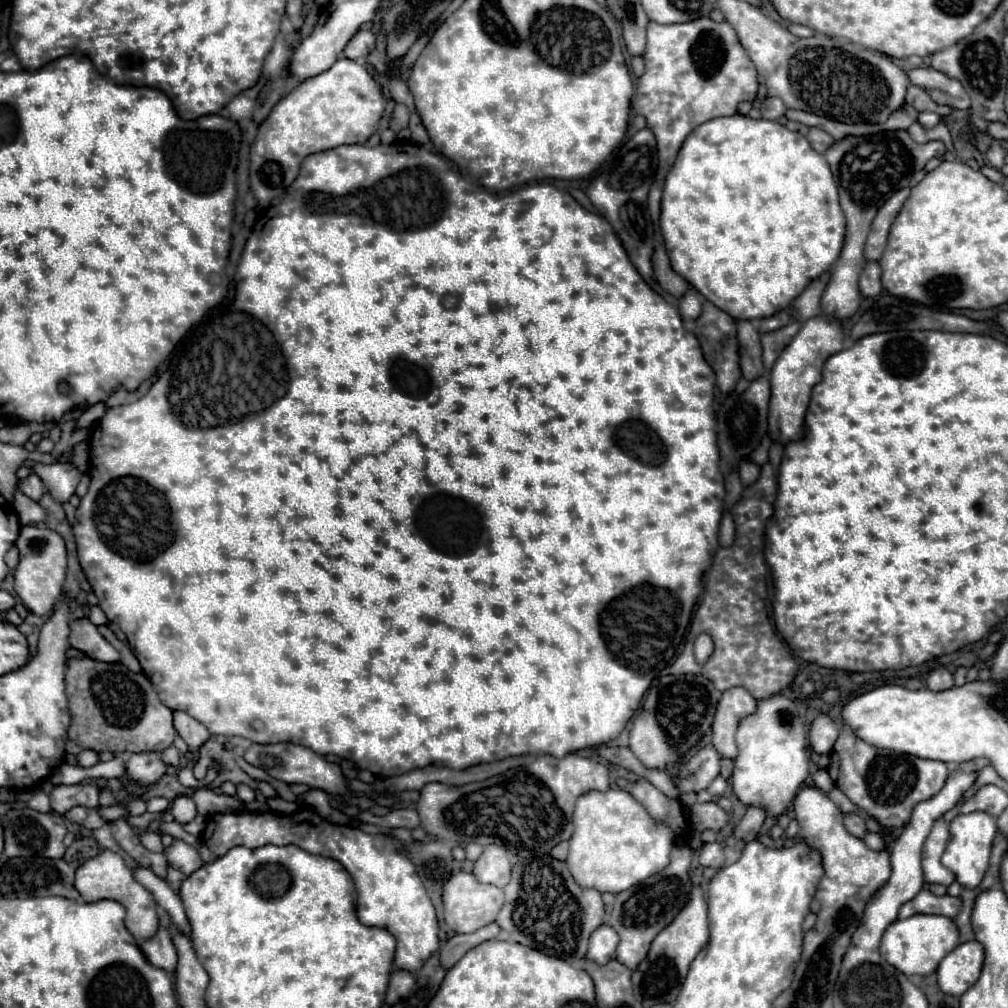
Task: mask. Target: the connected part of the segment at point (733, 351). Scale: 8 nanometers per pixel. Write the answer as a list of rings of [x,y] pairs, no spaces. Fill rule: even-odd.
[[[704,302],[704,310],[702,316],[696,320],[696,330],[694,330],[696,338],[700,340],[704,358],[708,362],[708,366],[714,370],[716,374],[716,384],[720,388],[722,394],[728,394],[734,390],[738,378],[740,378],[740,366],[738,366],[738,342],[736,342],[736,326],[734,320],[722,312],[720,308],[716,308],[712,302]]]

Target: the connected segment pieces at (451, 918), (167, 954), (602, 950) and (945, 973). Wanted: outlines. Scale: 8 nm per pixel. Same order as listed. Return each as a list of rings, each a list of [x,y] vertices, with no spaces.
[[[458,872],[444,884],[442,902],[444,902],[444,918],[450,930],[476,932],[478,928],[484,928],[496,920],[496,914],[504,904],[504,892],[498,886],[478,882],[470,872]]]
[[[160,926],[152,938],[140,942],[140,948],[152,966],[174,972],[178,958],[176,958],[176,948],[172,944],[172,934],[166,926]]]
[[[602,924],[590,934],[590,946],[586,958],[606,964],[610,958],[616,958],[616,946],[618,946],[618,934],[612,926]]]
[[[974,940],[958,944],[936,968],[938,988],[944,994],[962,996],[978,980],[978,970],[982,970],[982,946]]]

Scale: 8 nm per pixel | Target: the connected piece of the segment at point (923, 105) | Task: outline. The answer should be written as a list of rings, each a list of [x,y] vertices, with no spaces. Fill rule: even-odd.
[[[908,86],[906,102],[912,104],[918,112],[922,112],[922,110],[936,110],[938,108],[938,104],[934,104],[932,98],[920,86]]]

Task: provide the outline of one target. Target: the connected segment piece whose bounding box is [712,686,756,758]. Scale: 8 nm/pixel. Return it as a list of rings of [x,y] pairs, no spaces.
[[[732,686],[722,692],[712,722],[712,744],[724,758],[736,758],[734,730],[738,720],[756,710],[756,698],[742,686]]]

